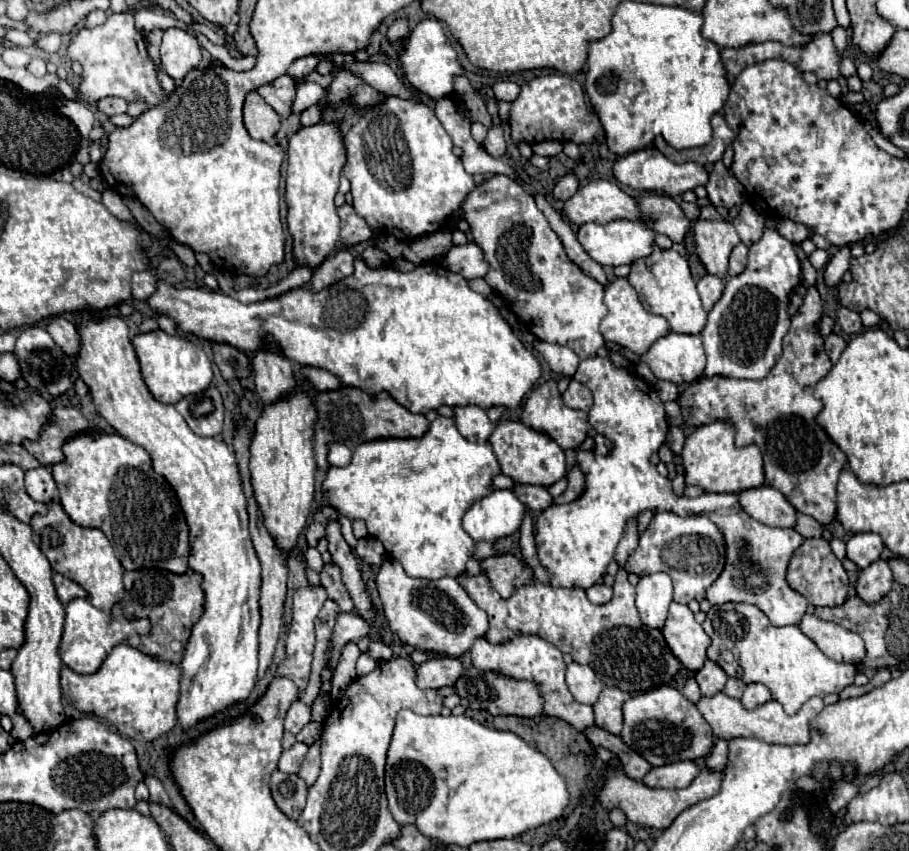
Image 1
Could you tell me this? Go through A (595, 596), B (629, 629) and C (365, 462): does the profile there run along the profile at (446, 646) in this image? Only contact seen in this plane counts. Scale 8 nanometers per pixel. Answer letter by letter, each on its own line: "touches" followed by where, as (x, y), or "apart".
A: apart
B: touches (476, 604)
C: touches (419, 577)

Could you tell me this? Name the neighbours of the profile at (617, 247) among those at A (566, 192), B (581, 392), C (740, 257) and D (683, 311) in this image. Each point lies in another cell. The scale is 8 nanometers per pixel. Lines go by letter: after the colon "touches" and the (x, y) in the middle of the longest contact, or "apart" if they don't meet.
A: apart
B: apart
C: apart
D: touches (644, 257)

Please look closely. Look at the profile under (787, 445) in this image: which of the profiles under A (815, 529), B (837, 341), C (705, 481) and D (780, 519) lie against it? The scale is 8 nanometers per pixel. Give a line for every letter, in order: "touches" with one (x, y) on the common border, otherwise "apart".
A: touches (812, 517)
B: touches (826, 352)
C: touches (736, 445)
D: touches (783, 495)

